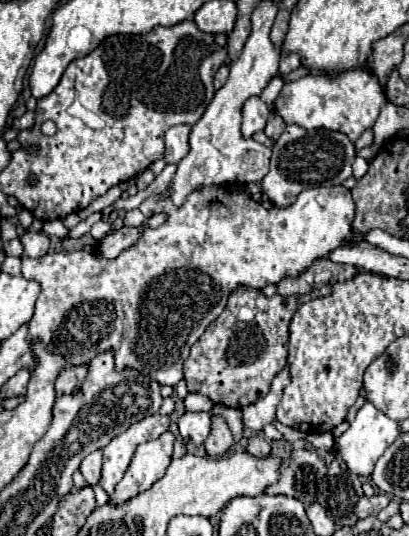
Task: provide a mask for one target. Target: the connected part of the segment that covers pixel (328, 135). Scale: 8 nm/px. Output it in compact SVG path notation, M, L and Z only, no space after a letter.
M287 126L281 138L273 144L273 154L271 154L271 170L269 174L255 184L245 184L245 190L249 194L263 192L269 196L269 200L281 208L293 204L297 194L301 194L307 188L317 188L321 186L335 186L343 184L351 174L353 160L357 156L355 144L343 134L343 132L333 132L333 130L311 130L307 132L301 126Z

